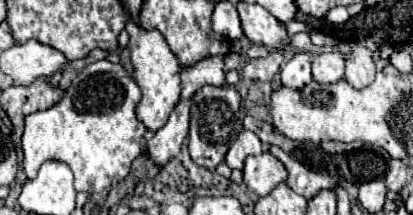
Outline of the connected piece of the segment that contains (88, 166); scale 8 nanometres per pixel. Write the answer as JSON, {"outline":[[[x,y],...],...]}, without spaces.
{"outline":[[[100,60],[94,64],[88,64],[70,84],[70,88],[64,92],[62,100],[54,104],[48,110],[34,112],[26,116],[24,134],[22,134],[22,152],[24,152],[24,174],[28,180],[32,180],[40,166],[46,160],[58,160],[70,166],[74,172],[74,186],[80,192],[102,192],[110,188],[112,184],[120,182],[124,176],[128,176],[132,162],[142,154],[142,138],[146,134],[144,124],[136,118],[136,104],[140,102],[140,88],[138,84],[126,74],[122,64],[112,64],[108,60]]]}

